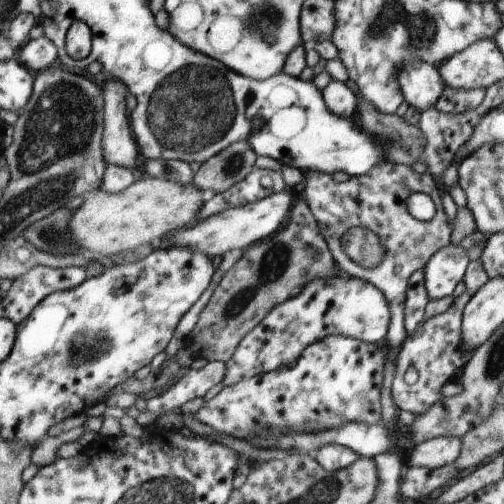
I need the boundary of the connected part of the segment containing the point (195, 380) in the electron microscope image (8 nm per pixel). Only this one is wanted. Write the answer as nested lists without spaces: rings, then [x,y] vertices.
[[[220,360],[209,362],[200,369],[187,369],[186,374],[176,382],[176,386],[172,386],[166,394],[148,399],[146,408],[158,415],[160,412],[178,411],[188,400],[204,397],[212,386],[223,382],[226,369],[226,363]]]

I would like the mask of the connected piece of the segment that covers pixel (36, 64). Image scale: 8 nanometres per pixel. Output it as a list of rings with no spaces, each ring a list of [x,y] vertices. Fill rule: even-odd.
[[[44,36],[38,39],[29,39],[22,45],[20,60],[29,71],[36,74],[40,70],[57,65],[57,48],[51,40]]]

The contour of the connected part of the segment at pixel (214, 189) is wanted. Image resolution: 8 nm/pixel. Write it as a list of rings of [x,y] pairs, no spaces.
[[[236,142],[203,162],[193,175],[196,188],[207,196],[226,192],[255,167],[257,154],[248,142]]]

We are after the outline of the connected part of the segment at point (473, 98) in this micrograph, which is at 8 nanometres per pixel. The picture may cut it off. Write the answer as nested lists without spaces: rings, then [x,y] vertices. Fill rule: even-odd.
[[[445,87],[434,108],[448,114],[462,114],[480,106],[485,96],[486,89],[482,87],[470,90],[464,90],[464,88],[454,90],[454,88]]]

